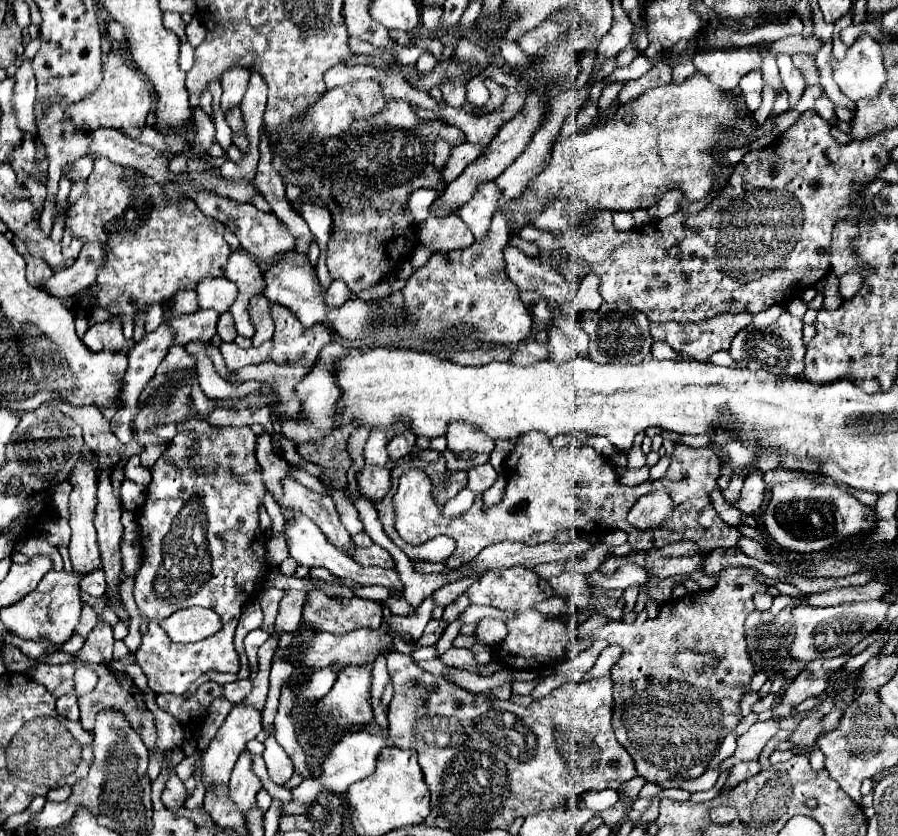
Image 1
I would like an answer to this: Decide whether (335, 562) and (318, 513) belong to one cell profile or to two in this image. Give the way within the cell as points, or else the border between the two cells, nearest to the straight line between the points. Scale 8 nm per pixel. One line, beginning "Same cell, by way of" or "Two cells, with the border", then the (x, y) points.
Two cells, with the border (293, 511), (297, 510), (300, 514), (306, 515), (339, 551), (352, 556)

